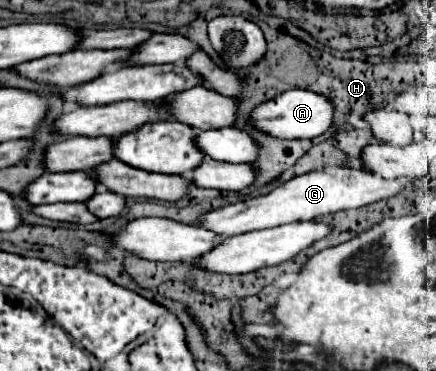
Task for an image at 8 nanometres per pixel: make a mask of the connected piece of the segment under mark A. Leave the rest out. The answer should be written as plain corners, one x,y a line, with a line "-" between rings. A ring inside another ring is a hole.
289,89
277,95
275,99
261,103
251,113
251,123
261,131
271,133
273,137
311,139
325,133
333,125
333,117
335,117
335,103
329,97
315,95
313,91
305,91
305,89

